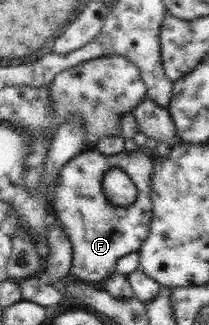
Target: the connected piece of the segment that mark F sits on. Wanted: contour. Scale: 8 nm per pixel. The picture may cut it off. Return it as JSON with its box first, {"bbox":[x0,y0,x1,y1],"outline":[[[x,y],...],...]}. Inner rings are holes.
{"bbox":[53,148,153,282],"outline":[[[91,148],[74,156],[62,167],[55,186],[53,211],[72,245],[71,274],[76,279],[96,282],[110,277],[121,256],[136,252],[143,245],[153,215],[152,173],[153,158],[140,148],[114,155]],[[111,168],[121,168],[137,186],[136,200],[129,208],[112,204],[103,193],[102,179]]]}

